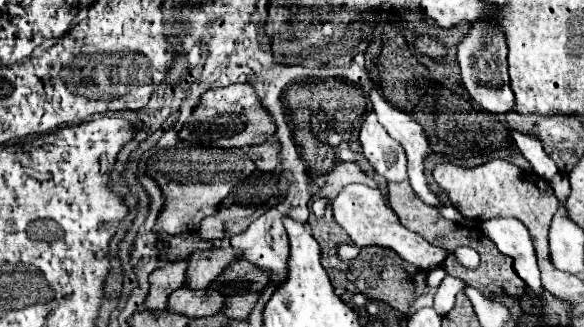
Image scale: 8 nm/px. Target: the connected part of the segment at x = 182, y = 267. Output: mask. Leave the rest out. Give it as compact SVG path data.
M168 262L162 268L156 268L150 276L150 290L144 300L146 310L164 310L166 308L166 298L170 292L182 286L182 278L186 272L186 262Z

